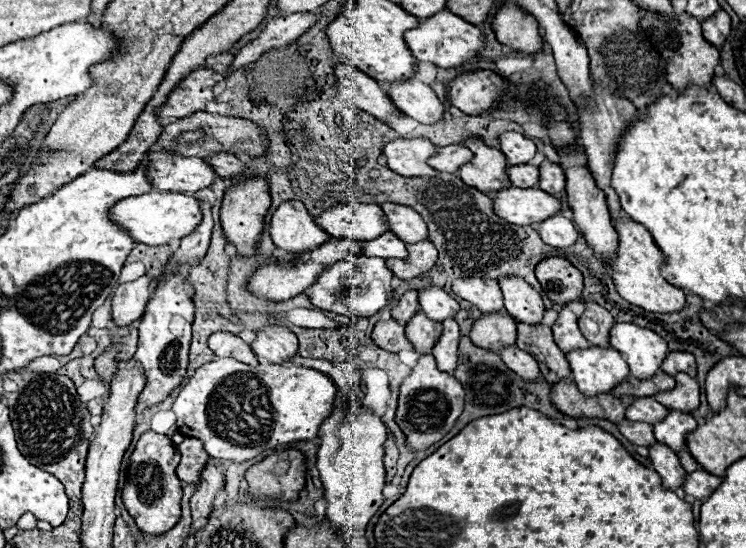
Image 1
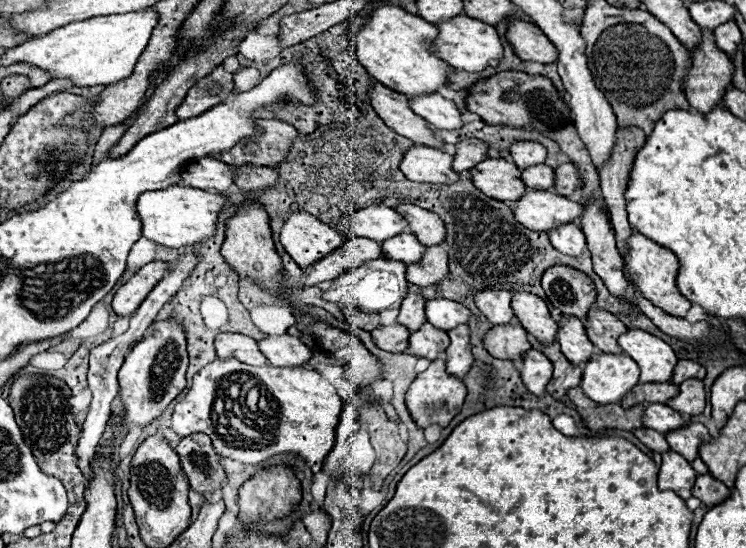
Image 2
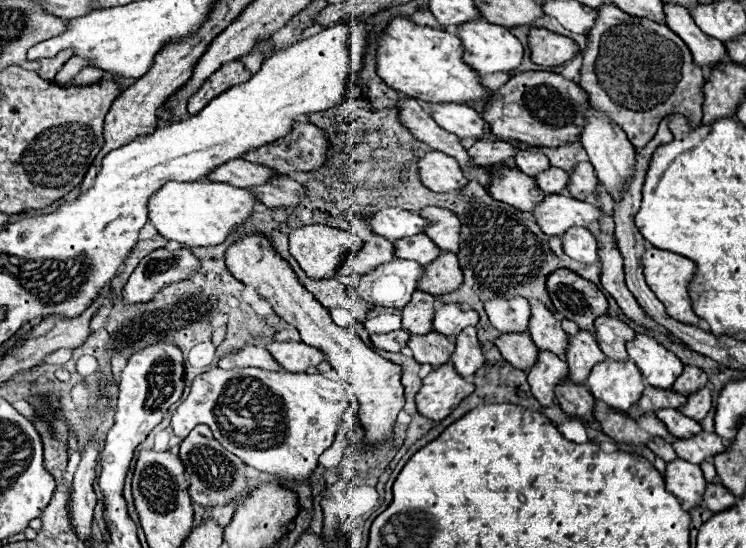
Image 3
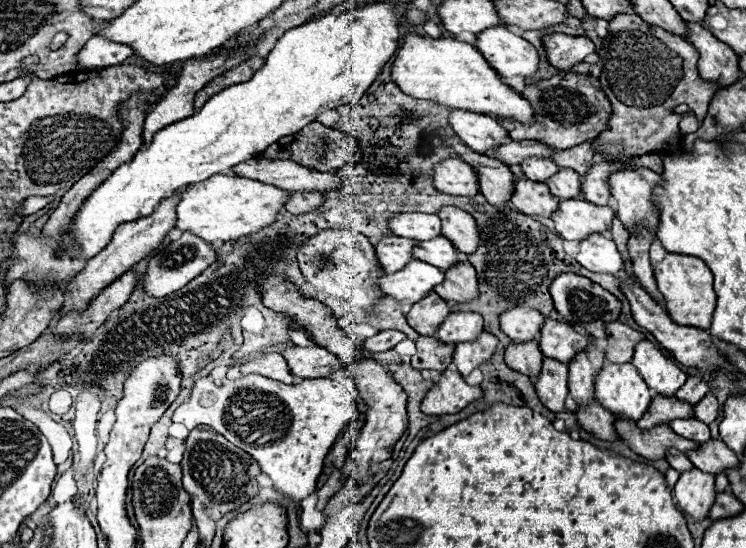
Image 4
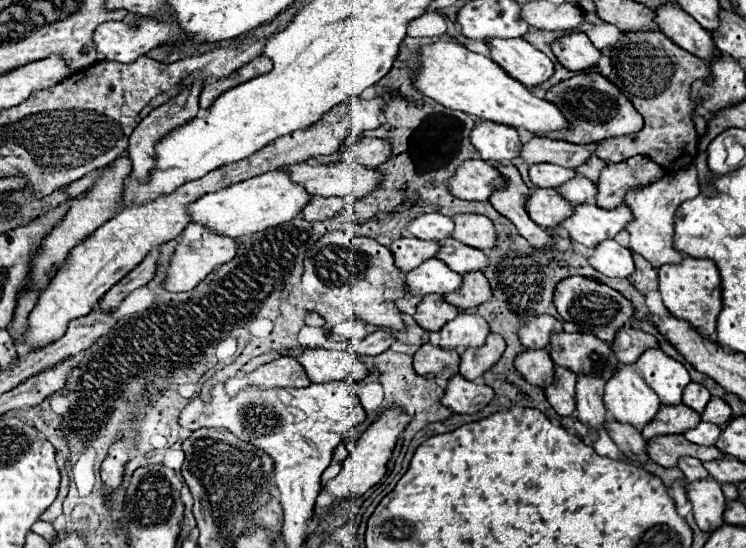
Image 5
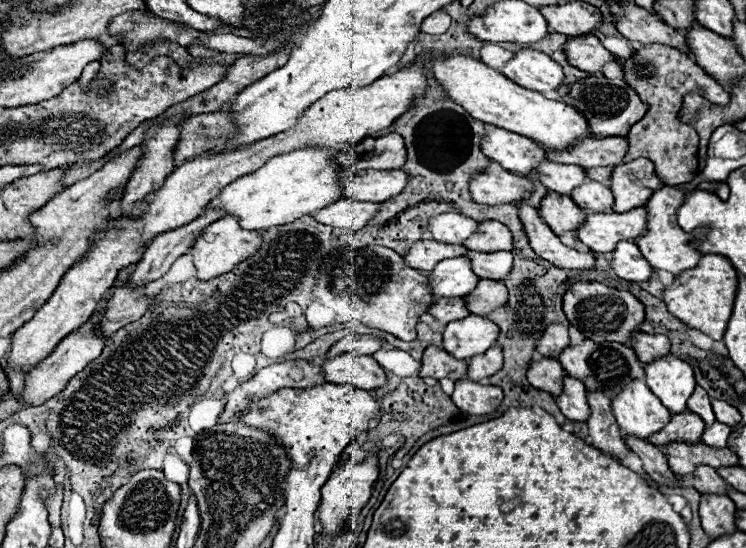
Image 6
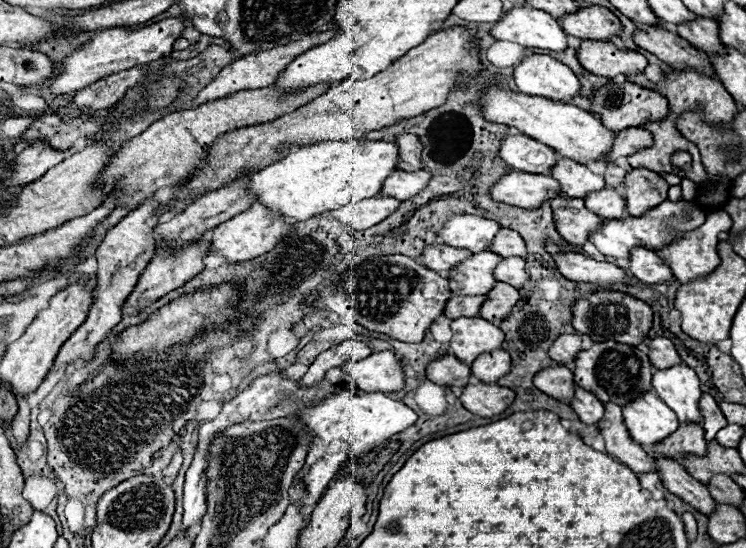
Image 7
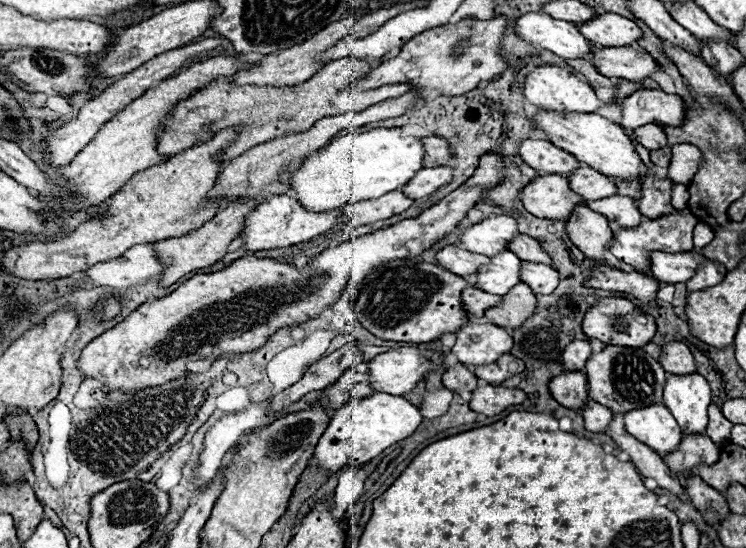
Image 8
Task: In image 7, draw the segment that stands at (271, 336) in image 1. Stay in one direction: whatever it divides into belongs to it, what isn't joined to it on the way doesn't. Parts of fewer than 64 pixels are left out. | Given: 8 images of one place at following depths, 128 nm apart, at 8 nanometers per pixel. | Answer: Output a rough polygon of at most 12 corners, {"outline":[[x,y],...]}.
{"outline":[[390,350],[344,370],[364,392],[398,392],[406,374]]}

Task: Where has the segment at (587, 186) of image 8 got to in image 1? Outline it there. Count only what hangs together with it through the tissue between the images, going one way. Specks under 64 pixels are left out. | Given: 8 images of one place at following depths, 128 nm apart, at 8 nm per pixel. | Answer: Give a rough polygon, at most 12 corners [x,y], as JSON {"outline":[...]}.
{"outline":[[518,132],[500,136],[510,166],[528,164],[538,150]]}

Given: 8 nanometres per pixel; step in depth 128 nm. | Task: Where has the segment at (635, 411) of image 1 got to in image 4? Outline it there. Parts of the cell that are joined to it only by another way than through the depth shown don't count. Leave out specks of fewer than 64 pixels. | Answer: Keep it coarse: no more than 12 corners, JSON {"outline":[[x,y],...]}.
{"outline":[[674,420],[670,428],[688,440],[708,442],[710,428],[700,420]]}

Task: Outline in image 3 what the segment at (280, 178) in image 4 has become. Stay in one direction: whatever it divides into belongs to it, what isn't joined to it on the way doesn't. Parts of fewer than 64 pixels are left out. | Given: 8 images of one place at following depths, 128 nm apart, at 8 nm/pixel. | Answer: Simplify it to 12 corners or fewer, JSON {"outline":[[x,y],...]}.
{"outline":[[246,160],[226,162],[206,180],[260,186],[278,176],[274,168]]}

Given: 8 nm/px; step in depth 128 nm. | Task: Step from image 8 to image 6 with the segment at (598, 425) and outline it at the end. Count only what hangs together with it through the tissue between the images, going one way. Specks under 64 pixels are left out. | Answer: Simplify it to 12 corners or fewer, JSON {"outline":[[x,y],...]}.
{"outline":[[564,376],[564,392],[556,398],[562,414],[586,422],[590,406],[586,388]]}

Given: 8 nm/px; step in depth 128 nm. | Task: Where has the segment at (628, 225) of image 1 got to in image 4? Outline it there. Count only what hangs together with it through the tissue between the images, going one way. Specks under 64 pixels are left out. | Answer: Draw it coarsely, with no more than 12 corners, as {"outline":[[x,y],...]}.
{"outline":[[666,254],[654,268],[674,322],[710,328],[712,272]]}

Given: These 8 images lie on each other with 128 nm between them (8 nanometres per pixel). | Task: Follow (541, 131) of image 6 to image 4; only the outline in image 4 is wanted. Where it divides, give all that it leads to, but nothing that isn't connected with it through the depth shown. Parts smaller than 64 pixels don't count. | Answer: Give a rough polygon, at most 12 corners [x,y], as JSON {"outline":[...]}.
{"outline":[[406,34],[404,94],[522,124],[534,108],[478,50]]}

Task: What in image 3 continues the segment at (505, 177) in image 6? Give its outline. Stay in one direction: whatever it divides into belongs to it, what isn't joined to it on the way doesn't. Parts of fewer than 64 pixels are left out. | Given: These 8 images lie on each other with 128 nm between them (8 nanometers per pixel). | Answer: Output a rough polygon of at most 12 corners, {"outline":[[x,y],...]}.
{"outline":[[428,152],[420,180],[434,192],[462,190],[458,162],[444,152]]}

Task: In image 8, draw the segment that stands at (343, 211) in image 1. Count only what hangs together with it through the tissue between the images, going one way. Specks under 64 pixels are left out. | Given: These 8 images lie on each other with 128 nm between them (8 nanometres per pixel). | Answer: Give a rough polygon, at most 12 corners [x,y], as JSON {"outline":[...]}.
{"outline":[[512,216],[486,218],[460,234],[476,254],[508,250],[518,236]]}

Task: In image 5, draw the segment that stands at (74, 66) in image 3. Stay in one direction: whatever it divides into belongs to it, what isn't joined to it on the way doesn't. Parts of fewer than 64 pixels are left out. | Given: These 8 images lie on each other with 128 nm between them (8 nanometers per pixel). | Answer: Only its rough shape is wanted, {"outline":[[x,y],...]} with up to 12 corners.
{"outline":[[128,12],[98,26],[98,60],[130,64],[184,30]]}

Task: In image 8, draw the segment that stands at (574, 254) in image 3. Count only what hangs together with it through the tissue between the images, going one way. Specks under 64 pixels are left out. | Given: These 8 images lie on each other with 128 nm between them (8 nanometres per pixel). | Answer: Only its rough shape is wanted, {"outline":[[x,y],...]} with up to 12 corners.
{"outline":[[700,252],[650,254],[650,276],[658,282],[688,282],[700,264]]}

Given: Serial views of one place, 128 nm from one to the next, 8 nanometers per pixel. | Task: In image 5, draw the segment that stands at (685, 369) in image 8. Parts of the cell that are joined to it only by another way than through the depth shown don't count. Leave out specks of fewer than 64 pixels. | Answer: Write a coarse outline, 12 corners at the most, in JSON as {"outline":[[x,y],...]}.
{"outline":[[622,328],[614,340],[620,362],[632,364],[642,350],[658,348],[652,334]]}

